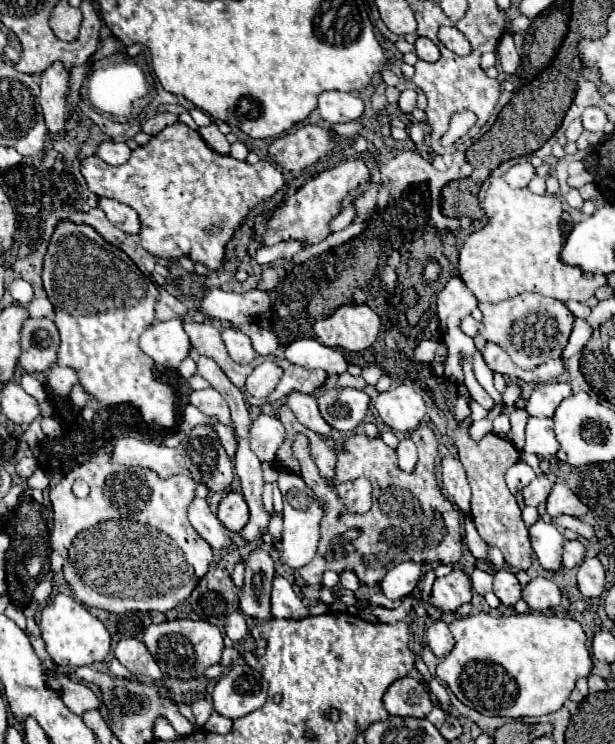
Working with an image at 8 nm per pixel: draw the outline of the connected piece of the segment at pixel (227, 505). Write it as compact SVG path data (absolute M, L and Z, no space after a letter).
M228 492L216 510L216 518L232 532L240 532L248 524L248 506L238 492Z

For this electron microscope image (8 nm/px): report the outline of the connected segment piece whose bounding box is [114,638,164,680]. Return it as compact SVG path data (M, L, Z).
M136 638L120 640L114 648L114 656L118 658L120 664L124 664L132 674L136 674L140 678L148 678L148 680L162 680L164 678L164 674L160 672L158 664L150 656L144 642L140 642Z

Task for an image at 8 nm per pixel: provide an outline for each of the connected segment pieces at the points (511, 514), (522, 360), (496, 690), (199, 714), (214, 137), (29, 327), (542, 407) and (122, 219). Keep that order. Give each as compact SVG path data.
M460 422L454 430L454 446L458 450L458 458L468 472L468 482L472 488L472 520L478 528L480 538L498 546L504 554L504 560L514 570L528 570L532 564L532 546L528 538L528 530L522 520L522 512L516 504L516 498L506 486L504 474L510 466L518 462L518 452L510 440L500 438L496 434L486 434L482 440L474 440L468 436L468 424Z
M520 294L512 300L504 300L500 304L488 304L480 302L478 308L484 314L484 338L488 342L494 342L502 346L516 366L530 370L536 368L552 358L560 358L562 350L568 344L574 316L568 312L568 308L554 298L544 298L538 294Z
M486 612L452 620L450 630L456 638L454 650L444 656L438 664L438 678L448 684L456 698L478 710L484 716L544 716L562 708L564 700L570 696L578 678L588 676L592 660L586 648L586 634L576 620L546 616L542 612L512 614L512 616L490 616Z
M196 698L196 700L190 702L190 708L196 716L198 726L202 728L206 724L206 720L210 718L210 714L212 714L212 700L210 698Z
M210 124L210 126L206 126L206 128L200 128L198 134L202 136L202 140L204 140L214 152L224 154L224 156L230 152L230 144L228 144L226 136L218 130L216 124Z
M28 318L22 326L22 354L20 354L20 368L28 374L48 370L58 352L58 330L52 320L48 318Z
M548 382L534 388L530 400L528 400L528 414L530 416L554 416L554 410L558 404L572 394L568 382Z
M98 198L98 204L114 226L124 230L126 234L140 234L140 216L136 210L110 198Z

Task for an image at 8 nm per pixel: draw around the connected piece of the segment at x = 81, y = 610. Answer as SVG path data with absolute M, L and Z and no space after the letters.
M58 594L46 604L46 626L40 626L40 632L46 642L46 652L58 666L90 666L102 662L110 652L108 628L68 594Z

